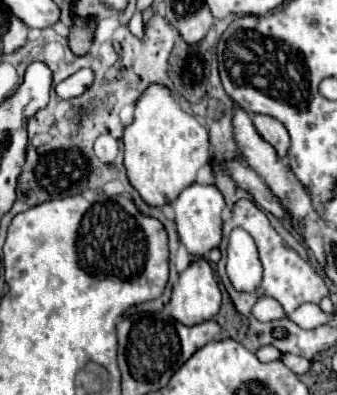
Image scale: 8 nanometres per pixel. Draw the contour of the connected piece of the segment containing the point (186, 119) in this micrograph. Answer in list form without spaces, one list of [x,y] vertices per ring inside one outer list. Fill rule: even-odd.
[[[154,84],[150,86],[140,100],[136,102],[134,122],[124,130],[124,168],[132,188],[142,196],[148,206],[162,208],[164,204],[172,202],[186,186],[196,182],[198,170],[210,162],[210,142],[208,142],[208,128],[198,122],[194,114],[184,112],[170,90],[166,86]]]

